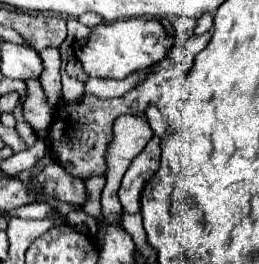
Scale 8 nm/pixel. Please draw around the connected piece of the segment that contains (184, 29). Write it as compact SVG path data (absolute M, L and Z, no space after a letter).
M174 17L174 27L176 27L176 43L184 43L184 39L190 39L192 33L194 33L194 27L196 27L196 21L194 19L188 19L184 21L182 17Z

